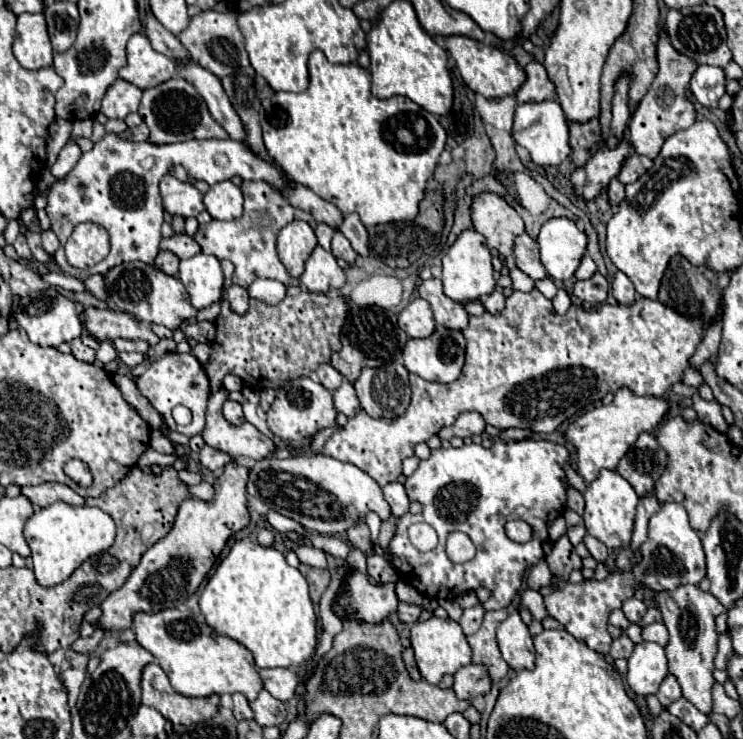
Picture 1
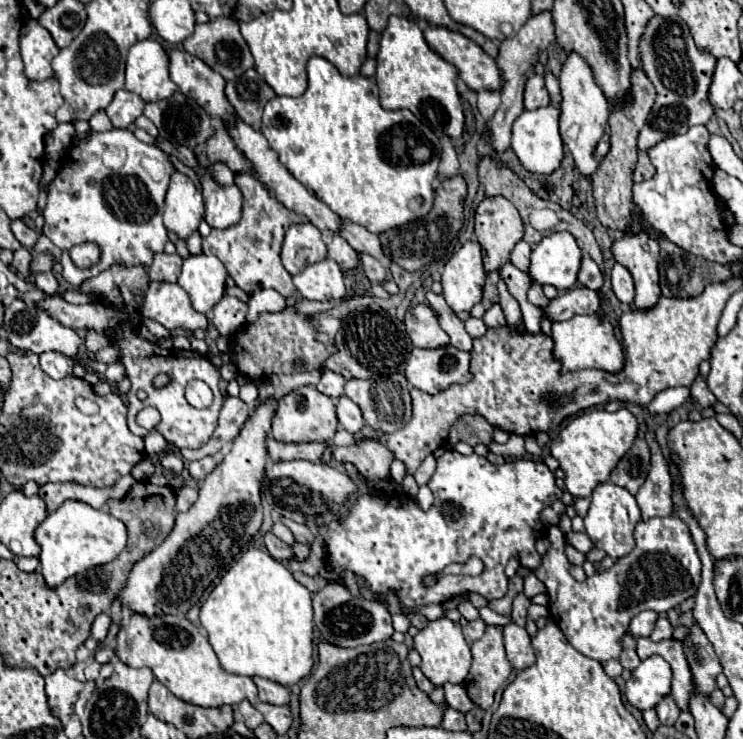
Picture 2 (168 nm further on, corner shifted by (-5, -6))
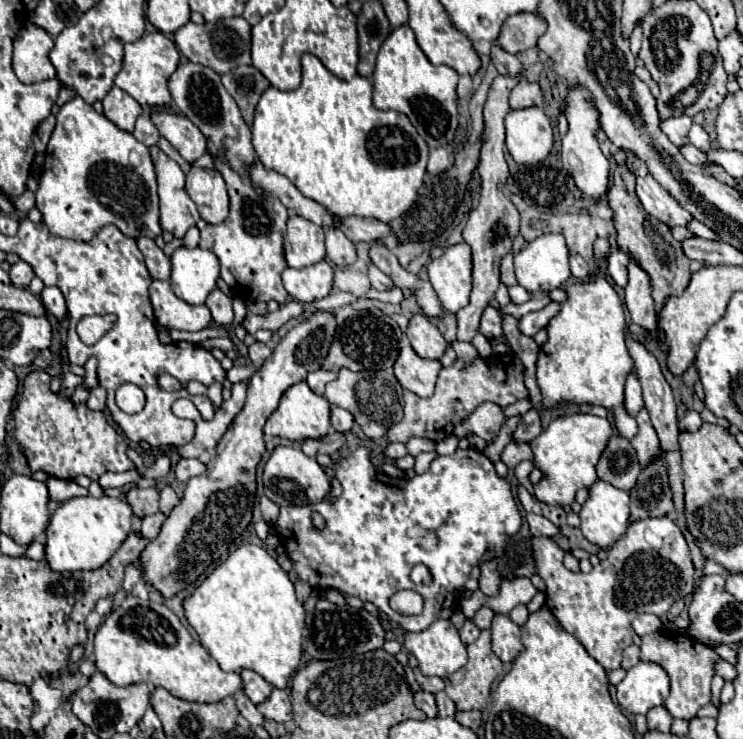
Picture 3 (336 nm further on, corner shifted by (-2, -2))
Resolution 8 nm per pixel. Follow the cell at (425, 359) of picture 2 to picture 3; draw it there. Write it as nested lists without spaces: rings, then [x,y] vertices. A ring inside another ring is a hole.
[[[411,345],[403,347],[393,365],[395,377],[405,391],[415,393],[417,397],[431,397],[435,389],[437,375],[441,371],[439,361],[425,361],[417,357]]]

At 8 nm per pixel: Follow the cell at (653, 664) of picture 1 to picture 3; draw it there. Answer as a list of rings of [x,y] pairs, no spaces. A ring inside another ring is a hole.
[[[653,663],[635,665],[617,685],[619,705],[633,715],[645,715],[649,709],[663,705],[665,697],[669,697],[669,677]]]

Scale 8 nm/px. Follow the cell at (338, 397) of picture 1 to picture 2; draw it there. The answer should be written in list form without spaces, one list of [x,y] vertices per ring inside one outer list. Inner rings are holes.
[[[342,395],[336,403],[336,415],[338,415],[338,421],[340,425],[350,431],[350,433],[358,433],[362,427],[364,427],[364,417],[362,417],[362,411],[360,407],[348,399],[346,395]]]

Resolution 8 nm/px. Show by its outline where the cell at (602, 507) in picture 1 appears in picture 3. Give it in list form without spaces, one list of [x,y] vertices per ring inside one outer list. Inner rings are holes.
[[[605,481],[589,487],[589,497],[579,511],[581,533],[587,541],[607,549],[627,529],[629,495]]]

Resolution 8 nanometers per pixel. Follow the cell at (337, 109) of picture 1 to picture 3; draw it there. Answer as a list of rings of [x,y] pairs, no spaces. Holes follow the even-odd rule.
[[[305,53],[301,57],[301,65],[303,65],[303,81],[297,89],[293,91],[279,91],[275,87],[269,87],[257,107],[255,107],[255,119],[253,119],[253,147],[255,147],[255,153],[257,153],[257,159],[261,161],[261,165],[269,171],[275,171],[275,173],[281,173],[285,175],[305,197],[321,203],[323,207],[327,207],[333,215],[339,215],[339,217],[351,217],[351,215],[359,215],[359,217],[365,217],[365,219],[373,219],[377,217],[379,221],[391,221],[395,217],[399,217],[401,213],[405,213],[405,209],[409,209],[417,197],[417,191],[421,187],[421,181],[423,181],[423,175],[425,175],[425,165],[427,165],[427,157],[429,157],[429,147],[425,145],[425,141],[419,137],[419,133],[413,129],[411,121],[403,115],[403,113],[397,113],[397,111],[379,111],[371,105],[371,83],[361,77],[361,75],[355,75],[351,81],[341,81],[337,79],[333,73],[329,73],[323,63],[311,55],[311,53]]]

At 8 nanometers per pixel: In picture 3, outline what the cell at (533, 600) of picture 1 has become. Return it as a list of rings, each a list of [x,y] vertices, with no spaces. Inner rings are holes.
[[[481,607],[481,609],[471,617],[471,621],[473,621],[479,629],[489,629],[491,619],[493,619],[493,613],[489,613],[489,607]]]

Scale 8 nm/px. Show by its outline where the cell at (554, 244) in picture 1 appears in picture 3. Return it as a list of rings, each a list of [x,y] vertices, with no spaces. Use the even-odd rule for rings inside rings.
[[[549,233],[543,237],[537,237],[535,241],[527,243],[517,255],[515,255],[515,275],[517,283],[527,289],[529,293],[549,293],[551,289],[563,287],[565,281],[571,277],[569,271],[569,249],[565,245],[563,235]]]

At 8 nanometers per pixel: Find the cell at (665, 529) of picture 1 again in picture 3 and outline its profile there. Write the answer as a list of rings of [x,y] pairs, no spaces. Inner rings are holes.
[[[649,517],[649,521],[631,523],[625,535],[609,549],[609,557],[601,561],[591,573],[573,573],[563,565],[563,551],[553,545],[547,537],[533,539],[533,553],[537,559],[537,573],[547,583],[547,609],[557,617],[561,627],[575,635],[587,653],[599,661],[607,671],[621,667],[621,653],[625,647],[633,645],[633,627],[631,621],[639,613],[653,613],[657,617],[665,615],[671,605],[679,599],[685,599],[693,591],[693,561],[689,545],[683,537],[683,531],[669,517]]]

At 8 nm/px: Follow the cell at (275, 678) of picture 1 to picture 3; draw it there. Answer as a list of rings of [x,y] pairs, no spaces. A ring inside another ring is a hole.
[[[243,669],[239,675],[241,675],[243,683],[245,683],[243,693],[245,693],[255,705],[259,705],[261,701],[265,701],[265,697],[269,697],[271,685],[269,685],[261,675],[257,675],[255,671],[249,671],[249,669]]]

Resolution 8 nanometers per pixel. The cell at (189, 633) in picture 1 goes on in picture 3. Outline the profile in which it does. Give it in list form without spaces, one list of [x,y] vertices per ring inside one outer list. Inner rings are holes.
[[[127,595],[117,609],[105,615],[95,633],[93,655],[95,669],[117,687],[151,683],[153,687],[165,687],[179,699],[195,703],[217,703],[241,691],[241,677],[221,671],[217,661],[191,637],[171,609],[163,603],[143,601],[133,595]]]

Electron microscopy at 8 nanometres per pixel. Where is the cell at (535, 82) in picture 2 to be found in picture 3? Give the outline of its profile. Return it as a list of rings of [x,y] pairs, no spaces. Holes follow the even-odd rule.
[[[521,79],[509,93],[509,105],[511,109],[525,109],[525,107],[541,107],[543,95],[537,83],[529,83],[527,79]]]

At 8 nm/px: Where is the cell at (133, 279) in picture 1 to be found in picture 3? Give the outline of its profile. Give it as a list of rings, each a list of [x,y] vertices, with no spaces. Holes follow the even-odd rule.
[[[153,281],[149,287],[155,319],[159,325],[179,331],[199,331],[211,325],[211,313],[205,305],[189,305],[181,301],[169,281]]]

